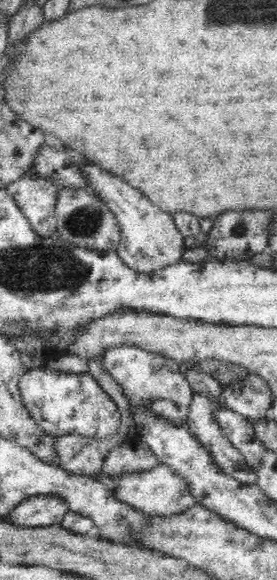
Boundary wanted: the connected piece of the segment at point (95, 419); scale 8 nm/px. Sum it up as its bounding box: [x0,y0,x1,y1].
[19,368,122,437]

